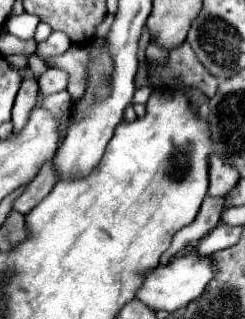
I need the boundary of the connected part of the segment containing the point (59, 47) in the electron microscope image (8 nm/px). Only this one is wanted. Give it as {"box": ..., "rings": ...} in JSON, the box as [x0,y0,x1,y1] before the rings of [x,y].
{"box":[36,32,70,58],"rings":[[[52,32],[48,40],[36,44],[36,56],[40,58],[50,58],[50,56],[60,56],[70,48],[70,40],[62,32]]]}

